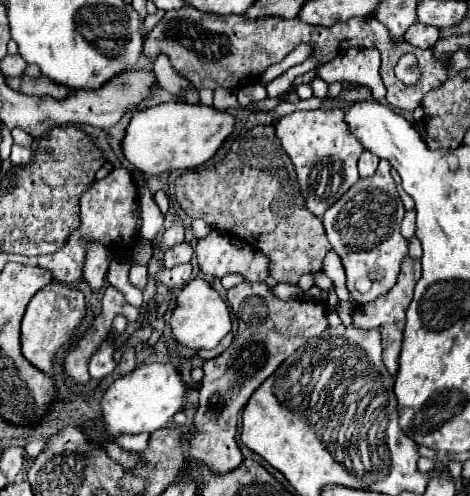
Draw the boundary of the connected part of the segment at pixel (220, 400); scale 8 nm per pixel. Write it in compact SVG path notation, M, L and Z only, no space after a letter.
M237 284L227 292L227 302L231 304L237 320L239 320L239 330L237 336L233 338L231 346L217 358L207 360L203 364L203 382L199 390L199 408L195 414L195 436L185 438L187 452L193 460L213 468L215 472L229 472L237 468L243 462L243 454L237 446L235 434L237 434L237 418L239 410L247 404L251 394L277 370L277 366L289 358L297 348L301 348L309 338L319 336L327 328L327 318L325 318L325 308L321 302L311 302L311 300L277 300L271 296L271 290L267 284Z

